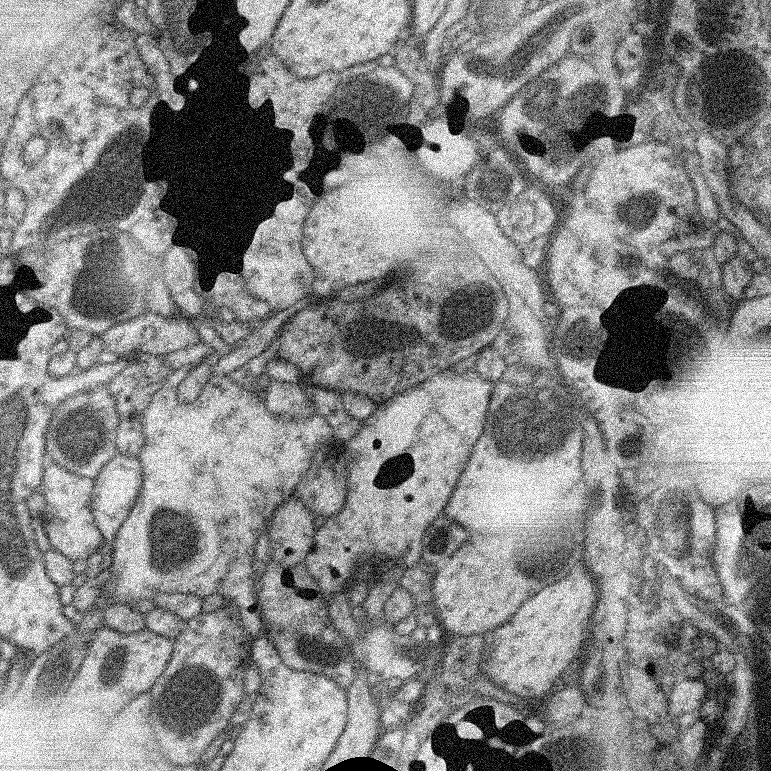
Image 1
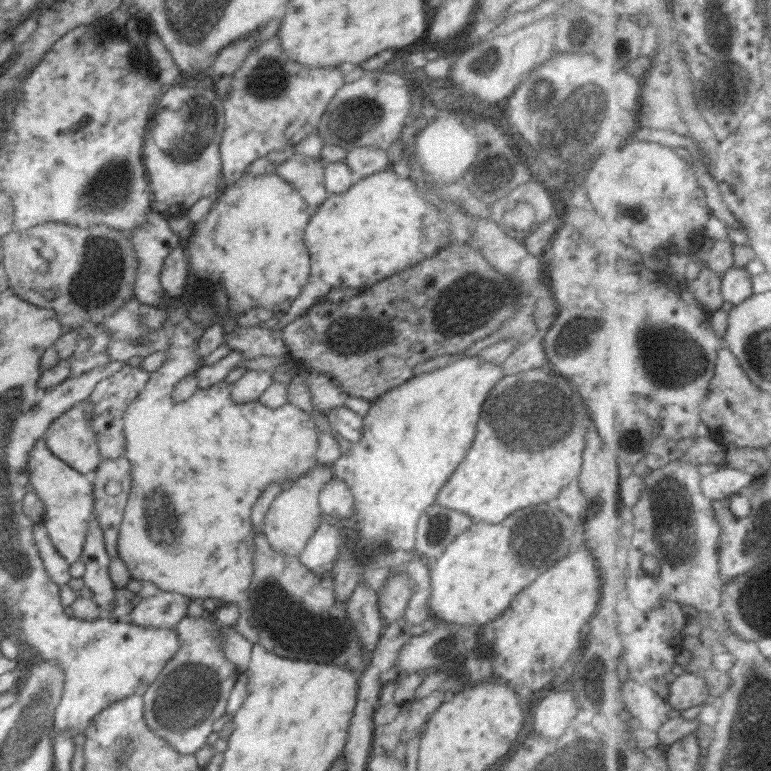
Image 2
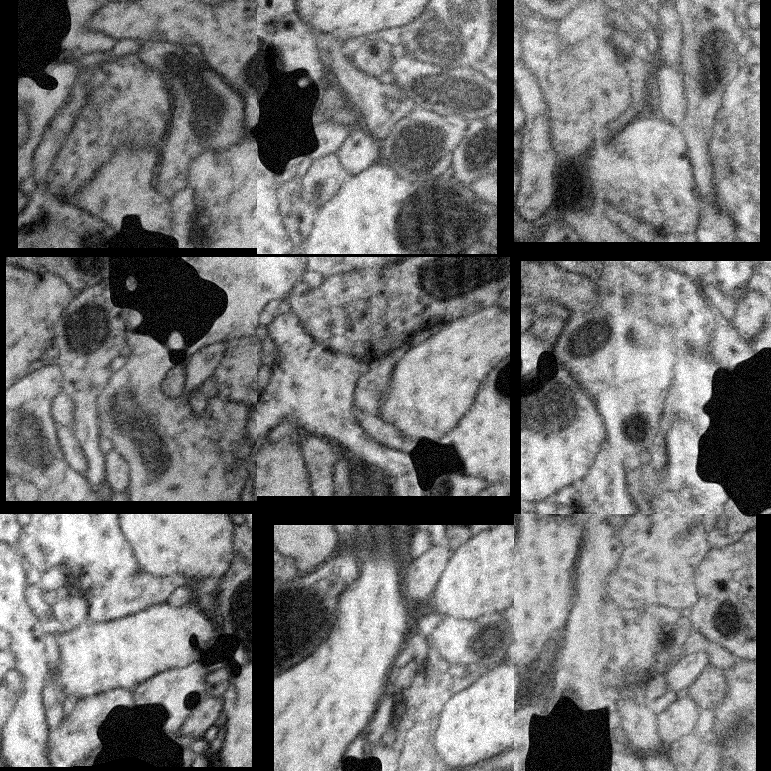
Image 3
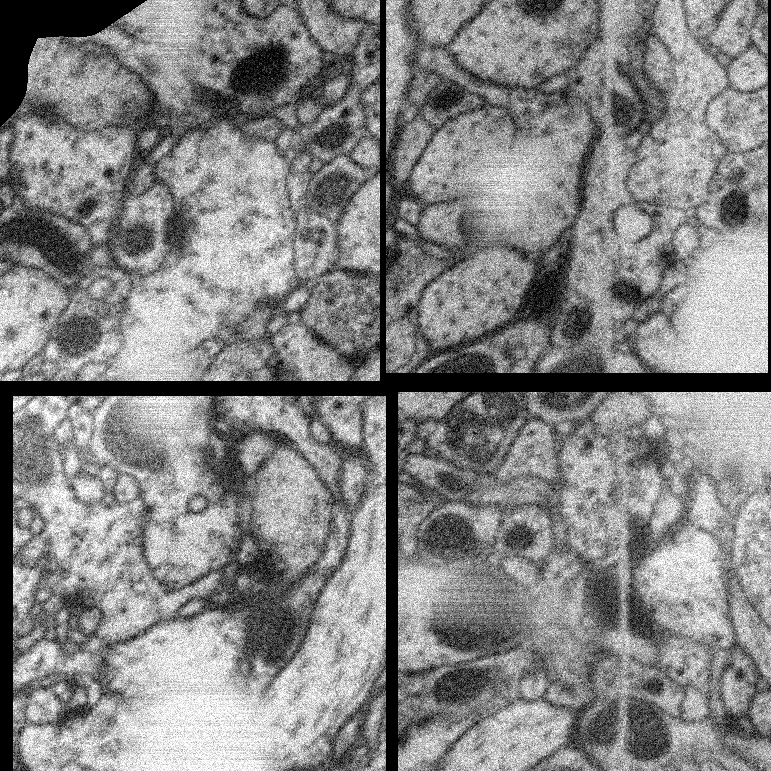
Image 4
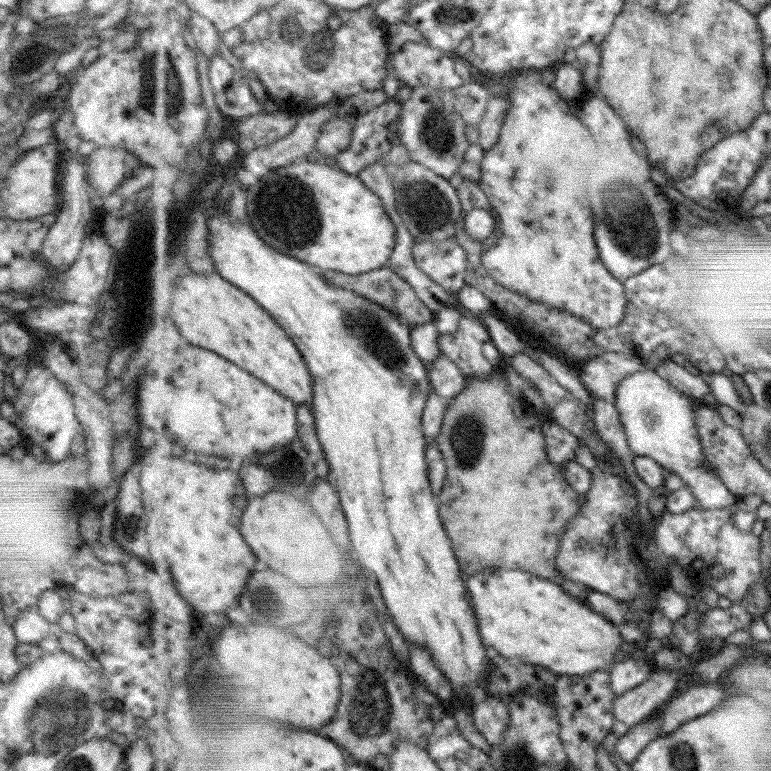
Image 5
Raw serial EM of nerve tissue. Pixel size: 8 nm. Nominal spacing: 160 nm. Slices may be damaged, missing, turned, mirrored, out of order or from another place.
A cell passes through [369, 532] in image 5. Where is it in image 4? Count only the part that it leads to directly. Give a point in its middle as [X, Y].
[356, 620]

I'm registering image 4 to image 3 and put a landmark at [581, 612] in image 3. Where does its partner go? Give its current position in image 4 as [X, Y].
[593, 214]

